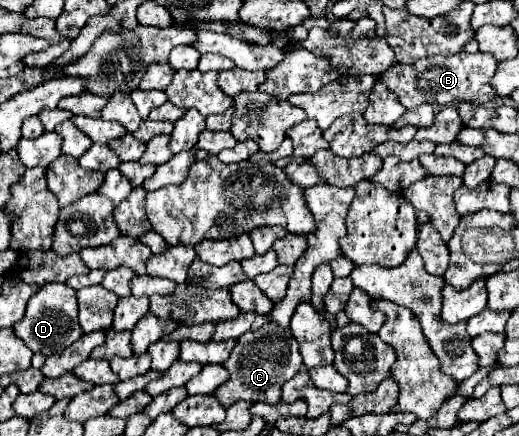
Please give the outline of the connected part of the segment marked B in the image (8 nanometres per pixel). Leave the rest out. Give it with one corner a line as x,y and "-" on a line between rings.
456,53
450,57
444,55
432,55
432,57
422,57
412,61
410,65
394,63
388,71
380,75
380,81
400,99
400,103
412,111
422,103
430,105
456,105
460,101
466,103
488,103
496,97
496,91
490,87
490,79
496,71
498,61
488,55
488,53

